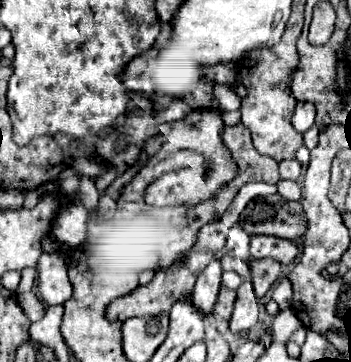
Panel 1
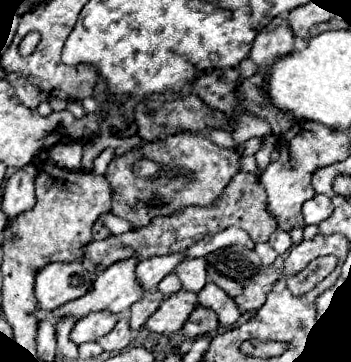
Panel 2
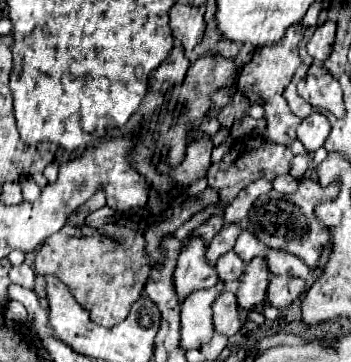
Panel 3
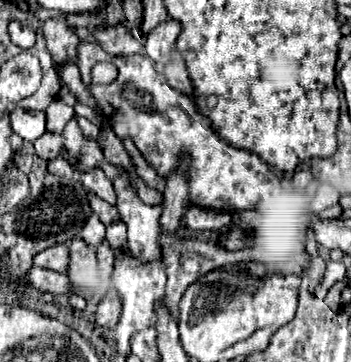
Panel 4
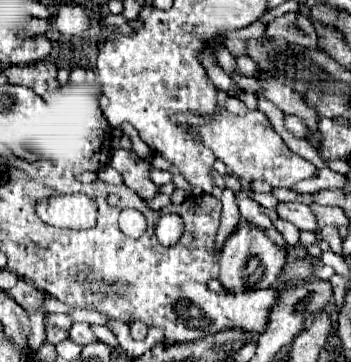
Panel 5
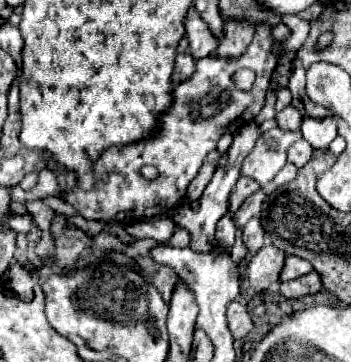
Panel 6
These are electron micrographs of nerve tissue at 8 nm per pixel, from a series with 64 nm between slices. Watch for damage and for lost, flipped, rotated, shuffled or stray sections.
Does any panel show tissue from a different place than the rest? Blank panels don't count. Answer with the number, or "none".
5

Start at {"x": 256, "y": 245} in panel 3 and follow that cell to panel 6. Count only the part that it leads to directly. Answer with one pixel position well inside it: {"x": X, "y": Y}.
{"x": 253, "y": 234}

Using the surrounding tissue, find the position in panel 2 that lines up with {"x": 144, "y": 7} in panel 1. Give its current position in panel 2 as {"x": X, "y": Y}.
{"x": 245, "y": 28}

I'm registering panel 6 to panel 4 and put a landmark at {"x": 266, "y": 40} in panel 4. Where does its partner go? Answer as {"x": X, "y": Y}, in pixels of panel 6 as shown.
{"x": 90, "y": 31}

